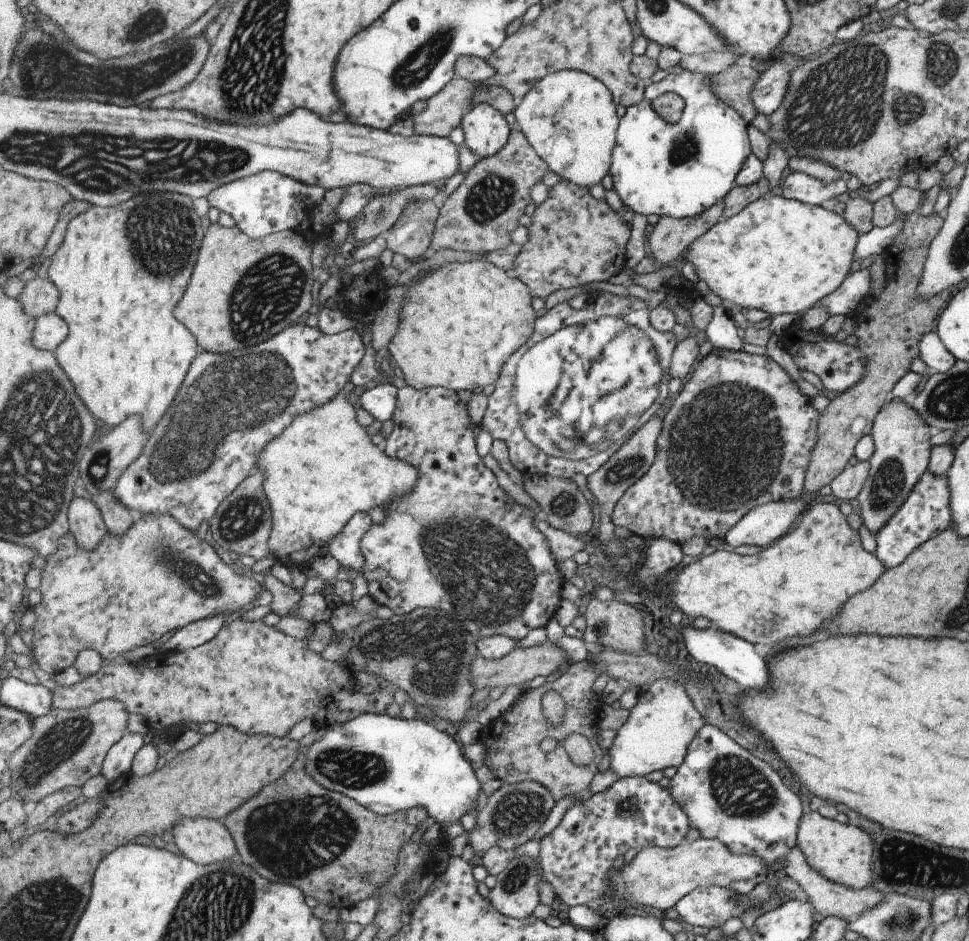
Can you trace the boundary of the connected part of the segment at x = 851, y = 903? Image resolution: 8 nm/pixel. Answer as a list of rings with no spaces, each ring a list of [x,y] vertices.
[[[795,846],[784,856],[784,872],[797,888],[797,893],[809,899],[814,912],[819,916],[833,915],[845,921],[851,921],[859,913],[866,913],[877,906],[884,898],[884,893],[875,887],[867,885],[862,889],[852,889],[842,884],[837,884],[819,876],[807,863],[800,850]]]

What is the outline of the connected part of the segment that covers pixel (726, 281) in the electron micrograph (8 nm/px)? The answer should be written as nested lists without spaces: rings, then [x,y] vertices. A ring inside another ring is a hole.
[[[770,192],[767,195],[763,195],[753,202],[750,202],[746,207],[743,207],[737,214],[730,216],[729,218],[721,218],[717,223],[713,224],[711,228],[708,228],[704,233],[701,233],[695,240],[689,243],[685,252],[681,256],[678,265],[689,262],[693,266],[693,270],[697,275],[698,280],[703,280],[707,285],[707,288],[719,296],[723,303],[733,305],[741,311],[755,308],[755,310],[763,310],[767,312],[771,317],[777,316],[777,314],[799,314],[804,312],[808,308],[815,306],[816,302],[823,298],[826,294],[829,294],[832,290],[837,288],[838,284],[853,270],[856,265],[853,264],[852,254],[858,234],[843,220],[841,215],[838,215],[832,211],[827,211],[822,208],[821,205],[812,205],[804,202],[799,202],[793,199],[783,198],[781,195],[772,195]]]

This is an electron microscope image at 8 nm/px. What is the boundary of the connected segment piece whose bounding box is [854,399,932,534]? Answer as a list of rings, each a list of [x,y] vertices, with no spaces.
[[[891,399],[882,404],[872,418],[870,435],[873,439],[873,452],[868,458],[868,477],[855,498],[860,507],[862,524],[873,534],[904,502],[908,492],[919,477],[927,470],[930,457],[929,438],[932,434],[922,416],[905,401]]]

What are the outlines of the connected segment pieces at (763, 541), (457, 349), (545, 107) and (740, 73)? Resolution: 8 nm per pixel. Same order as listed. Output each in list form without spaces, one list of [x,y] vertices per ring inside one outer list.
[[[805,498],[771,501],[746,512],[724,536],[724,547],[735,548],[740,544],[766,547],[781,535],[789,532],[807,506]]]
[[[473,260],[468,262],[454,262],[439,267],[434,271],[431,271],[428,275],[425,275],[420,281],[412,284],[412,287],[408,290],[404,301],[402,302],[402,311],[400,312],[400,325],[397,332],[393,337],[393,340],[387,346],[387,356],[391,365],[397,366],[403,374],[403,380],[405,380],[407,386],[413,387],[418,391],[427,387],[443,387],[451,388],[453,390],[475,390],[479,386],[489,386],[489,384],[496,384],[499,380],[500,372],[504,367],[504,364],[509,360],[512,354],[517,352],[518,348],[521,348],[531,335],[536,327],[535,308],[531,306],[531,300],[533,300],[532,293],[529,290],[528,284],[519,279],[517,276],[505,272],[501,268],[495,266],[485,260]]]
[[[567,69],[548,74],[541,79],[518,102],[511,118],[513,125],[528,136],[533,148],[536,148],[536,151],[544,158],[551,171],[562,176],[565,181],[571,181],[590,190],[593,185],[603,180],[605,174],[610,174],[613,151],[620,128],[620,118],[617,114],[619,112],[617,112],[616,100],[604,82],[585,71]]]
[[[745,62],[711,74],[706,83],[718,99],[736,110],[746,123],[750,123],[758,113],[752,105],[750,94],[759,77],[760,73],[755,67]]]

